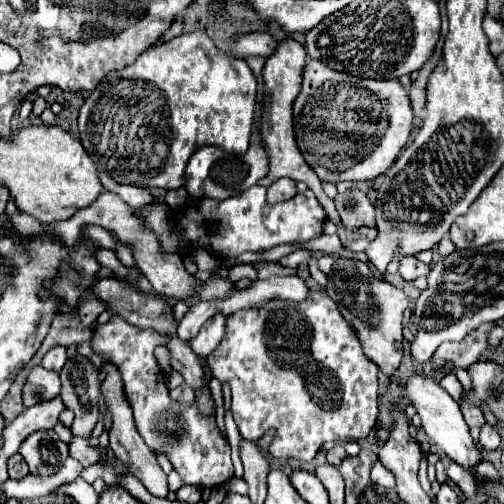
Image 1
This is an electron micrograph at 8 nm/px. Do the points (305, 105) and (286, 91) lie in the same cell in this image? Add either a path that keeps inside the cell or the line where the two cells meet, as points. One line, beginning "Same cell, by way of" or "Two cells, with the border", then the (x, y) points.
Two cells, with the border (308, 58), (304, 68), (301, 92), (293, 103), (293, 113), (296, 121), (295, 139), (297, 139), (298, 148), (306, 160)

